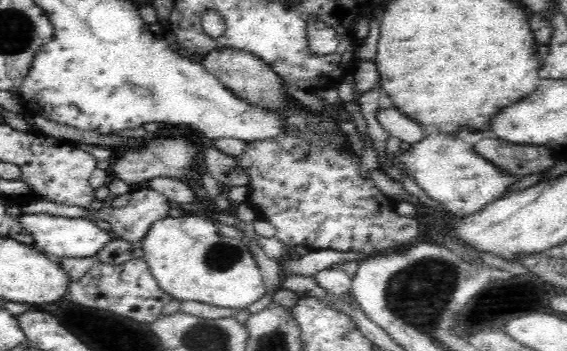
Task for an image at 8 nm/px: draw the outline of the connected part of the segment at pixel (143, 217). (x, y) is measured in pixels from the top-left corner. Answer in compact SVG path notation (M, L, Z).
M148 187L131 192L130 200L126 206L115 208L113 206L100 207L99 209L84 209L84 207L76 207L76 205L62 205L62 203L52 203L52 201L37 201L31 200L24 203L22 207L23 213L39 213L46 212L48 214L65 216L68 218L86 218L91 222L96 222L100 219L102 221L108 221L110 223L109 233L112 237L123 239L131 244L135 241L140 241L146 231L149 231L150 225L158 219L164 219L167 216L168 208L172 205L169 201L160 194L160 192L154 191Z

